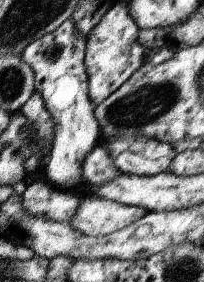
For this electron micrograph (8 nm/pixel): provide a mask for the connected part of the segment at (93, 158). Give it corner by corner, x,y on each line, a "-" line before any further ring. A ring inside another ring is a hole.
99,144
95,146
86,156
81,166
81,175
86,185
97,187
115,179
120,169
110,158
108,149

